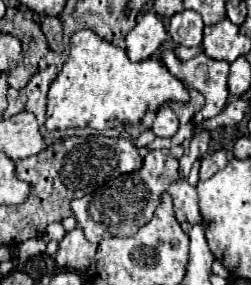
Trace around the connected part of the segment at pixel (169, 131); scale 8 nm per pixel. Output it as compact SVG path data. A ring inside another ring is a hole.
M164 106L158 114L156 114L156 120L154 120L154 126L152 126L152 132L156 136L162 136L162 138L172 138L178 130L178 118L176 114L172 112L170 106Z

